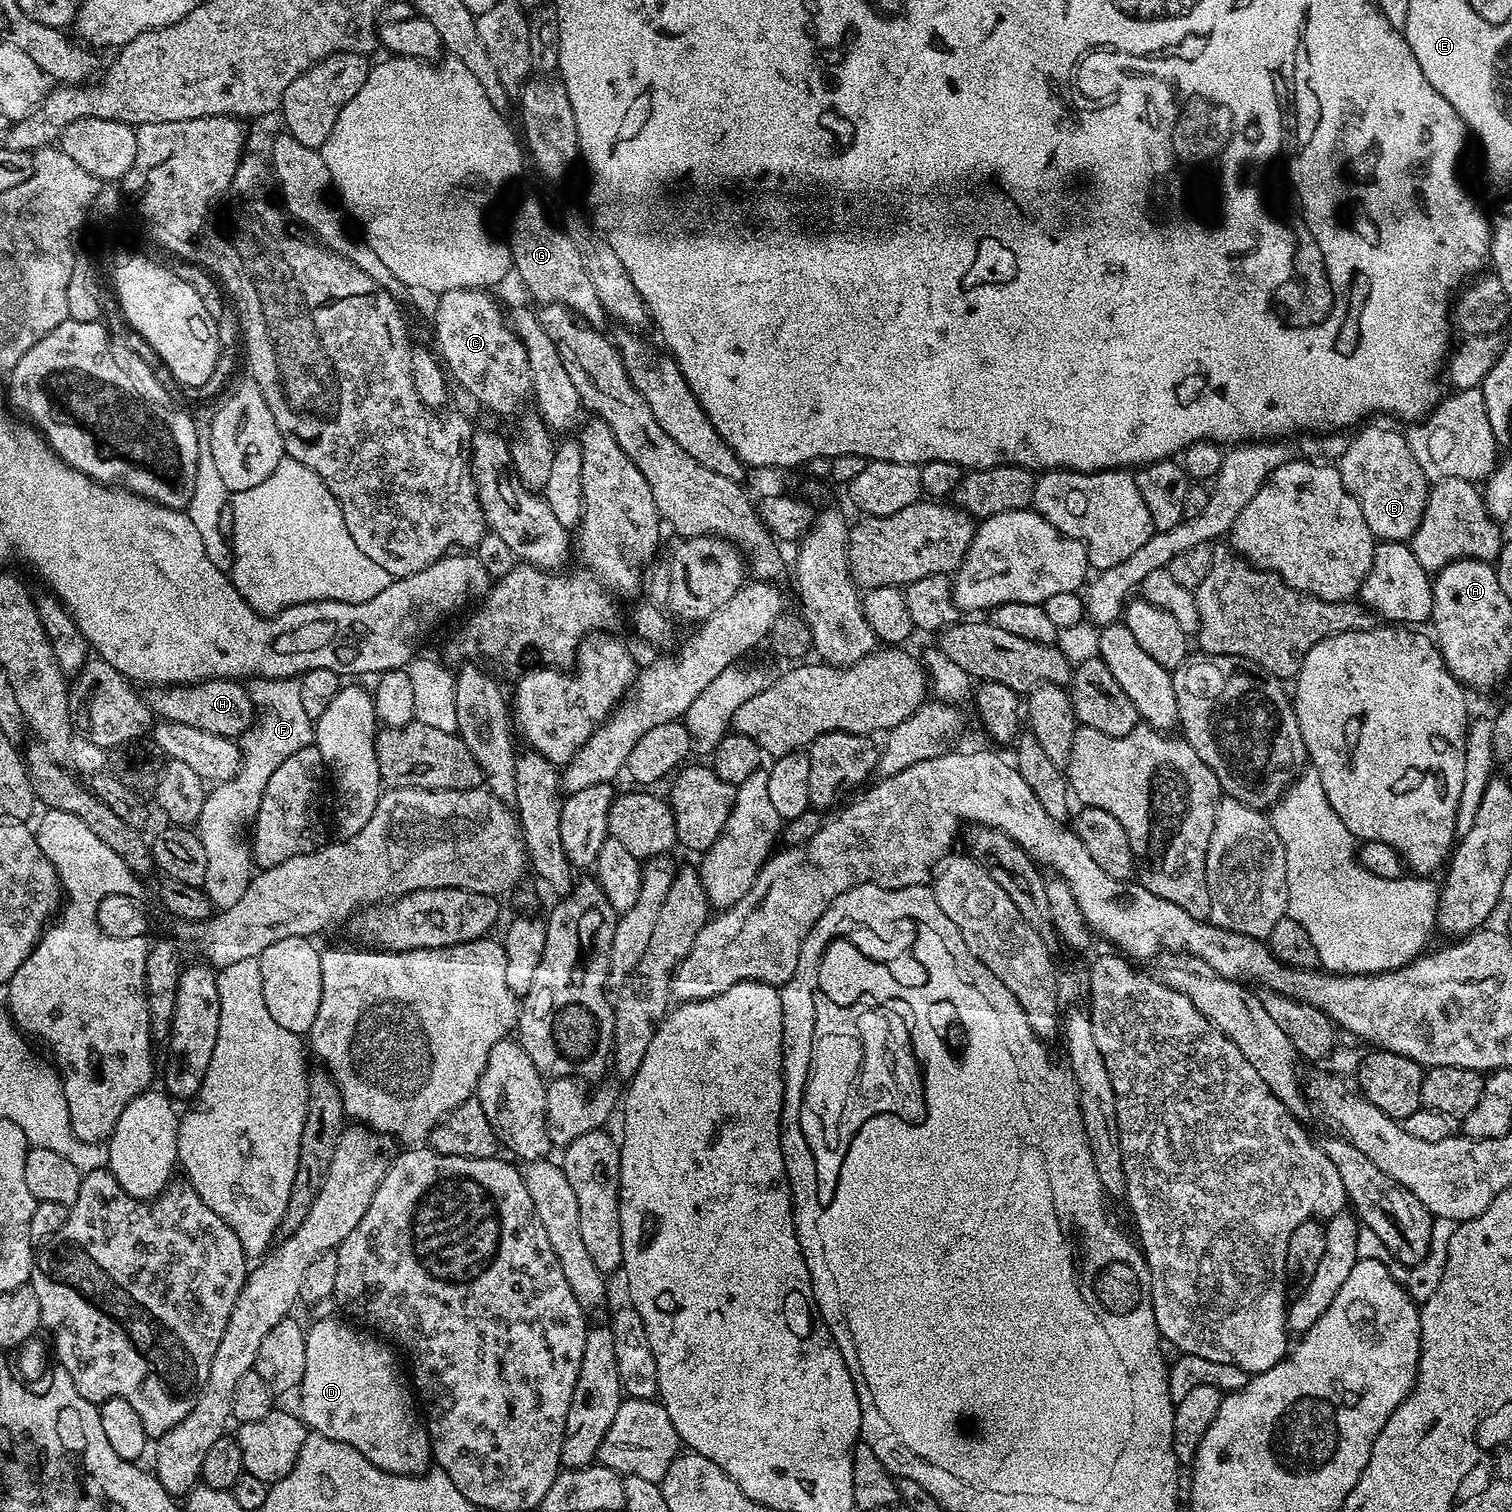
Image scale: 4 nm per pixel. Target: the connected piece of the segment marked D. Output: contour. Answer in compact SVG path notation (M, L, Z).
M320 1320L307 1329L306 1374L298 1389L301 1394L298 1415L312 1432L354 1446L354 1450L374 1462L374 1466L388 1473L421 1475L431 1465L432 1443L427 1427L422 1423L409 1377L405 1369L404 1372L400 1369L400 1360L392 1353L393 1345L377 1338L371 1331L363 1331L340 1320Z

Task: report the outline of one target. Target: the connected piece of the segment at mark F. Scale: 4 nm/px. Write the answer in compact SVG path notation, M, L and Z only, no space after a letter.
M256 678L247 685L258 715L252 727L239 737L240 769L228 781L217 783L202 802L202 814L198 814L194 831L200 837L206 853L206 878L202 887L215 909L224 911L234 906L246 894L246 888L254 875L251 853L245 846L245 837L244 840L240 837L240 827L255 821L266 782L270 782L270 774L274 774L274 770L278 770L278 766L282 766L290 754L314 743L314 722L306 718L300 701L299 685L300 681L296 678Z

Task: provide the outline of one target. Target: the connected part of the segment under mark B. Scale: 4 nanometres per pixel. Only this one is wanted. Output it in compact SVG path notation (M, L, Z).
M1363 428L1359 429L1361 432L1353 440L1347 441L1344 453L1338 458L1342 486L1346 486L1350 495L1362 506L1362 518L1366 518L1366 526L1370 526L1377 541L1411 541L1426 510L1430 481L1422 474L1422 466L1414 462L1414 454L1410 454L1408 438L1403 431L1395 432L1392 428Z

